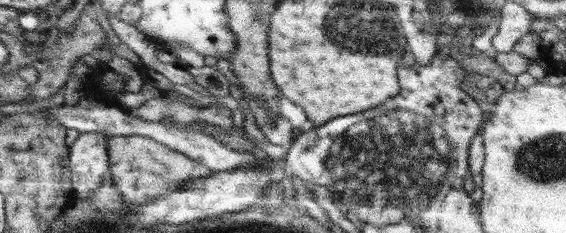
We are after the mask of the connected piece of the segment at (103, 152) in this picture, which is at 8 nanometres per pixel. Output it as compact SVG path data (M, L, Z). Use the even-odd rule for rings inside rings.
M105 132L80 133L70 147L68 166L75 198L87 199L107 177L111 169L110 138Z

